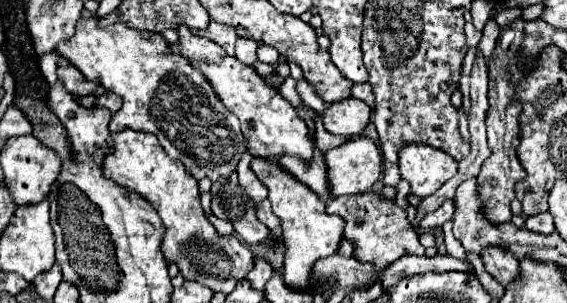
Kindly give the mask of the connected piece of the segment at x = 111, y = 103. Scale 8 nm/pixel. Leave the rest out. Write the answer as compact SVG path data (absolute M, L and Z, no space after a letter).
M105 93L101 97L97 98L94 107L105 107L111 111L111 113L117 113L121 109L121 103L123 99L114 93Z

